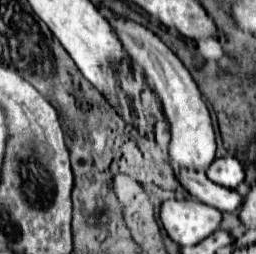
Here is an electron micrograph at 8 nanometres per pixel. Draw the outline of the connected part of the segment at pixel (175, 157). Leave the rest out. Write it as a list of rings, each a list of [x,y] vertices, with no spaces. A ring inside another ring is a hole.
[[[109,17],[109,23],[117,29],[117,35],[121,37],[125,49],[131,53],[131,57],[145,69],[145,75],[149,77],[149,83],[153,85],[157,97],[161,99],[163,111],[169,121],[169,159],[179,169],[193,169],[205,173],[209,165],[215,161],[215,133],[211,125],[211,117],[207,111],[207,105],[201,101],[201,93],[197,89],[197,83],[193,81],[191,73],[185,69],[185,65],[175,57],[175,53],[149,29],[143,25],[137,25],[133,21],[127,21],[123,17]]]

